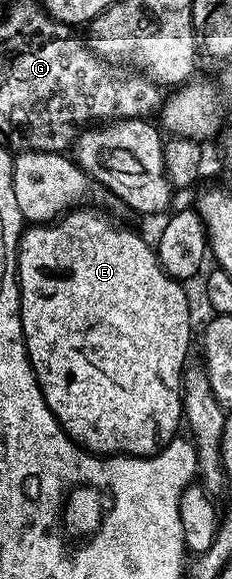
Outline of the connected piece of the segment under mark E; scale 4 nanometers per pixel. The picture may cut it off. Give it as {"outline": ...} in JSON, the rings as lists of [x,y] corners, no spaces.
{"outline":[[[74,209],[51,224],[40,223],[30,225],[23,230],[22,239],[18,243],[18,297],[22,308],[22,338],[24,340],[24,349],[30,355],[30,364],[34,367],[34,372],[38,378],[40,389],[44,393],[44,401],[48,405],[48,409],[52,409],[52,413],[58,418],[58,424],[61,425],[62,432],[72,442],[77,443],[79,447],[83,447],[86,451],[92,451],[95,455],[154,455],[156,452],[162,451],[179,434],[178,423],[180,427],[184,419],[182,376],[188,367],[186,354],[190,351],[190,299],[186,296],[186,291],[182,287],[185,286],[179,280],[171,277],[162,268],[158,260],[157,250],[151,244],[149,247],[134,231],[118,231],[114,235],[113,225],[104,216],[98,215],[95,219],[90,219],[90,215],[86,212],[86,209]]]}

